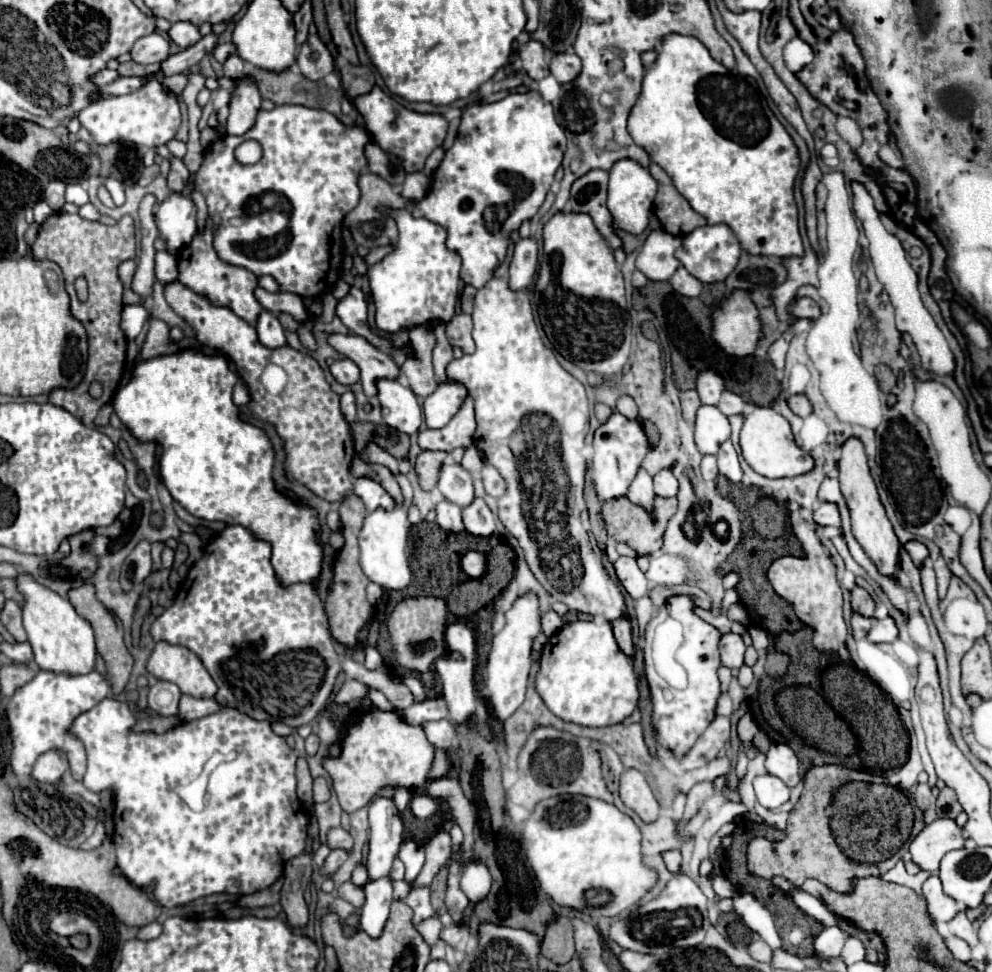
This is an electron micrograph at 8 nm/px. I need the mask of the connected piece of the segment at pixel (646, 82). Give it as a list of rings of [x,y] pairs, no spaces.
[[[668,34],[662,38],[660,46],[656,48],[656,60],[652,62],[650,68],[646,68],[646,74],[642,78],[642,90],[636,98],[636,104],[630,110],[628,116],[628,132],[632,136],[632,140],[642,146],[650,158],[672,178],[676,190],[690,202],[690,206],[694,210],[698,210],[698,214],[702,214],[708,224],[728,224],[732,228],[732,232],[736,234],[736,238],[740,240],[744,250],[750,250],[750,254],[762,254],[762,256],[802,256],[802,238],[798,232],[798,210],[796,210],[796,202],[792,196],[792,188],[794,188],[794,178],[798,174],[800,168],[800,158],[798,158],[798,150],[792,142],[792,138],[788,136],[788,132],[784,130],[784,126],[776,120],[776,116],[770,112],[764,96],[758,90],[758,84],[754,82],[754,78],[744,78],[740,74],[734,74],[732,70],[728,70],[726,66],[722,66],[720,62],[716,62],[708,48],[694,36],[684,36],[684,34]]]

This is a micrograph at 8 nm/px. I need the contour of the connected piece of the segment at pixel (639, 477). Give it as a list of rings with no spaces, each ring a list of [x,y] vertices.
[[[638,470],[632,486],[630,486],[630,494],[628,500],[640,508],[644,508],[650,516],[652,516],[652,502],[654,502],[654,488],[652,488],[652,478],[646,470]]]

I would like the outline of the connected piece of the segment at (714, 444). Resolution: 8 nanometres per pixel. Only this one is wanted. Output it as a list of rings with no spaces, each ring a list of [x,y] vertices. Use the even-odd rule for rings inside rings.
[[[700,406],[694,438],[700,454],[716,454],[720,444],[730,438],[728,418],[716,406]]]

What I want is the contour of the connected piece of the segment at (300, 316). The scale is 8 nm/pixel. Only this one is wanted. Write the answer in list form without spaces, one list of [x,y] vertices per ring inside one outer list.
[[[256,288],[254,296],[262,304],[262,308],[272,310],[274,314],[288,312],[288,314],[292,314],[296,318],[296,322],[304,322],[306,320],[306,308],[302,304],[302,298],[296,296],[296,294],[288,294],[288,292],[272,294],[272,292],[266,292],[264,288]]]

